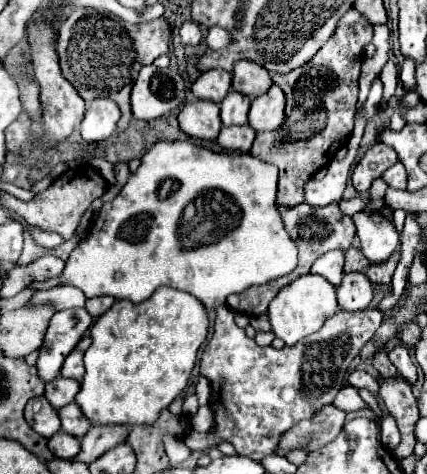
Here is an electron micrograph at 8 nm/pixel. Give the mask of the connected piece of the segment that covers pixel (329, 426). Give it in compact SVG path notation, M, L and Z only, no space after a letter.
M325 405L319 413L315 413L313 419L299 421L291 431L287 431L281 437L277 453L287 455L287 451L291 449L315 451L331 443L343 429L343 423L345 423L345 413L339 411L335 405Z

